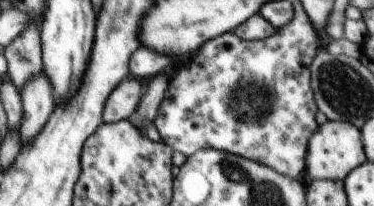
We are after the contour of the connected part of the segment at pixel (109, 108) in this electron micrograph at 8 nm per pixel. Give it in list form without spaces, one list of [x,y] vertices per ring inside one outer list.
[[[137,79],[121,81],[105,102],[102,113],[104,123],[115,123],[131,117],[138,111],[141,97],[143,97],[143,87]]]

